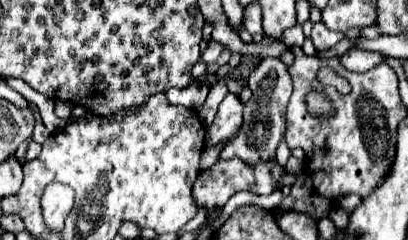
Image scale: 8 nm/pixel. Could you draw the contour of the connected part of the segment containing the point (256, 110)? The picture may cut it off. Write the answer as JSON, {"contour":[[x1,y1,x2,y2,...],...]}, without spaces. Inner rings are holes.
{"contour":[[267,57,261,65,249,75,247,87,251,89,251,99,243,105,243,123,235,139,231,139,219,153,219,159,239,157,247,165,257,165,259,161,269,163,275,159,279,141,285,135,285,111,293,91,291,77,287,77,287,65,277,57]]}

